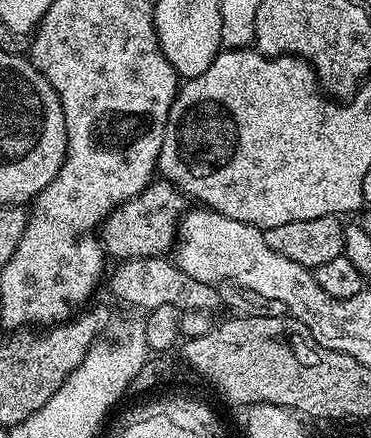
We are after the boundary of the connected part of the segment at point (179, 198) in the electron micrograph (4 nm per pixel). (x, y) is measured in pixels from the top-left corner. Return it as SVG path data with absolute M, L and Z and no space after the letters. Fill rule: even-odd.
M166 179L152 180L135 197L117 206L101 226L101 240L106 256L119 261L131 257L162 257L175 248L179 223L185 212L184 194Z

